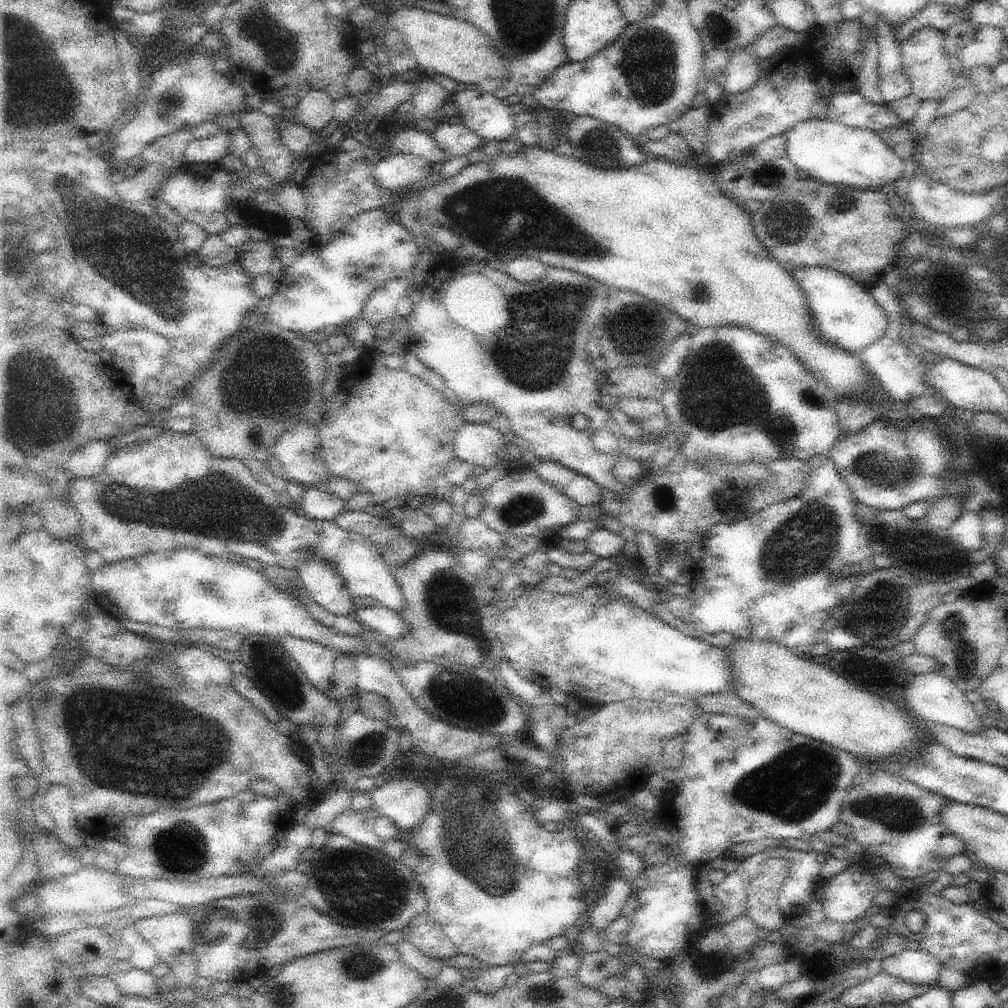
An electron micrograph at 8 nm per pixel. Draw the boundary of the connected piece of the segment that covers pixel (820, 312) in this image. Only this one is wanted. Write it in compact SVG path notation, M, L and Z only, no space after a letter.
M802 267L792 272L794 280L804 291L812 322L817 334L826 341L852 353L863 352L886 332L888 319L885 310L872 293L851 276L826 267Z

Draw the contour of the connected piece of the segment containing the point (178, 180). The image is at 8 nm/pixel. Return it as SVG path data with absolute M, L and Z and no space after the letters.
M184 161L175 176L160 189L159 196L154 200L154 206L165 202L181 220L195 222L209 235L222 236L229 227L225 210L232 182L234 182L234 176L225 171L218 162L187 163Z

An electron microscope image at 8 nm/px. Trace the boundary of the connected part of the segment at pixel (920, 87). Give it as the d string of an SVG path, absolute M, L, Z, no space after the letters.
M922 27L911 34L907 41L901 44L901 55L906 76L911 84L911 93L923 100L946 100L955 89L956 74L951 64L945 46L946 33L932 27Z

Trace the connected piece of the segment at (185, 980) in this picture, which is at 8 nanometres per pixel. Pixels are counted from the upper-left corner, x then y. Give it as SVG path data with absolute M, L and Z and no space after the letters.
M164 914L164 916L154 916L154 918L142 918L140 922L136 922L136 930L138 934L150 943L150 946L156 951L159 962L168 964L168 968L178 978L180 984L188 984L188 986L195 987L197 976L197 956L194 954L195 947L195 930L192 926L192 920L186 914Z

